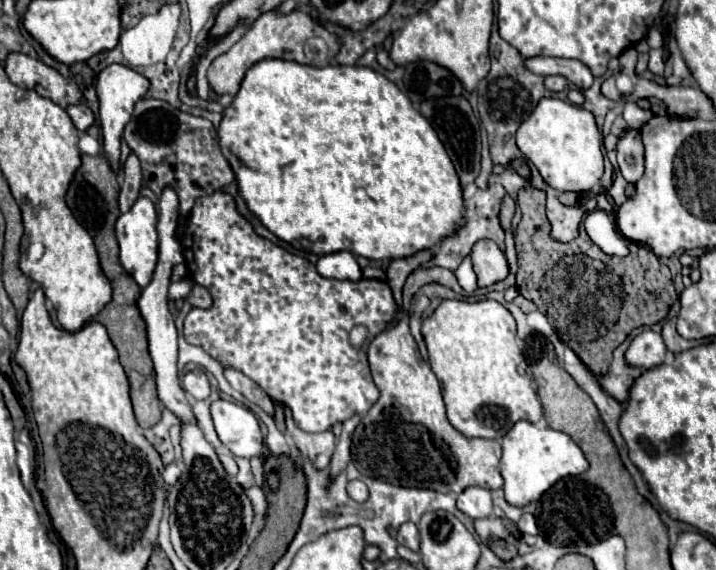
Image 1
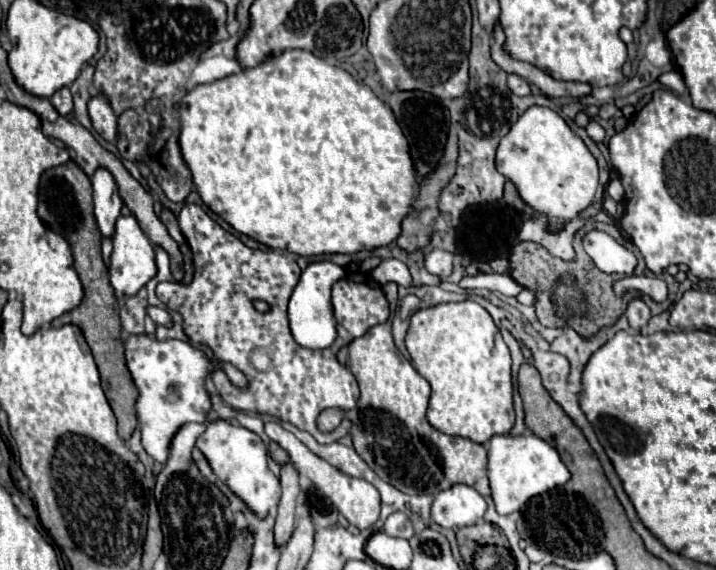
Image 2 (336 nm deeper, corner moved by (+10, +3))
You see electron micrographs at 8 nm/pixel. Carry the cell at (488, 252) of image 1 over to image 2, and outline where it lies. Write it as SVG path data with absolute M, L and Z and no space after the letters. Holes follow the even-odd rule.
M431 250L425 254L425 268L439 278L447 278L453 272L453 254L445 250Z

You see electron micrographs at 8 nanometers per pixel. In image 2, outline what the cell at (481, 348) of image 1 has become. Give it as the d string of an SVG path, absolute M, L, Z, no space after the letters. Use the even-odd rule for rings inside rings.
M463 300L455 304L437 304L431 308L417 310L411 316L411 326L407 330L405 344L415 370L431 386L427 420L433 428L449 436L469 438L477 444L485 444L497 434L509 434L515 422L512 359L507 344L499 334L499 328L493 324L493 318L483 306L473 300Z

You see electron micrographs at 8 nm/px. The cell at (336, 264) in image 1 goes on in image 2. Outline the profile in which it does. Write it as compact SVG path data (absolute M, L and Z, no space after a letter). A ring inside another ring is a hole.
M329 260L313 262L303 270L299 284L295 286L295 290L291 294L289 308L287 308L289 328L291 328L291 334L299 346L311 348L311 350L323 350L335 342L335 338L337 338L335 326L337 324L335 324L333 304L331 304L331 286L337 280L341 280L341 276L345 276L345 270Z

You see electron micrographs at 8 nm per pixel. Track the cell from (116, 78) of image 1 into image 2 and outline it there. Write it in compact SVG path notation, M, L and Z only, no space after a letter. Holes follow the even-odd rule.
M99 168L93 182L93 202L95 202L95 220L105 238L111 238L115 232L115 222L121 216L123 202L117 196L117 184L113 184L113 176L105 168Z

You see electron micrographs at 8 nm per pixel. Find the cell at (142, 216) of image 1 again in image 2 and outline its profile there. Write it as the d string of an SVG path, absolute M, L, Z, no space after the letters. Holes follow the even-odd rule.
M121 216L121 220L117 220L113 236L113 254L110 256L108 267L109 281L116 297L135 296L155 274L157 274L157 264L155 264L153 244L139 228L135 216Z

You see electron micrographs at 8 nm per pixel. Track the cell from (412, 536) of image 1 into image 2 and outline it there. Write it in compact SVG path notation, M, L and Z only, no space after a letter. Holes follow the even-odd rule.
M393 512L393 514L385 520L383 532L389 534L389 536L405 538L405 540L411 540L413 534L415 534L415 532L413 532L413 526L411 526L411 520L409 520L407 514L403 514L403 512Z

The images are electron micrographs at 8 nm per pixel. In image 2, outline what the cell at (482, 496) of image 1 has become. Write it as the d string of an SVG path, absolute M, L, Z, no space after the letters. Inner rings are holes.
M455 484L449 490L437 494L431 506L431 518L443 528L463 528L483 520L487 504L483 496L465 484Z

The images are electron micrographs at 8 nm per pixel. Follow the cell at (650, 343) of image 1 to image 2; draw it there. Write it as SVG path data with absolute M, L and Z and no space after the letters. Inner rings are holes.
M633 298L633 300L629 302L627 310L625 310L625 316L627 316L631 328L641 330L641 328L649 322L649 318L651 318L651 310L649 310L649 306L647 306L641 298Z

